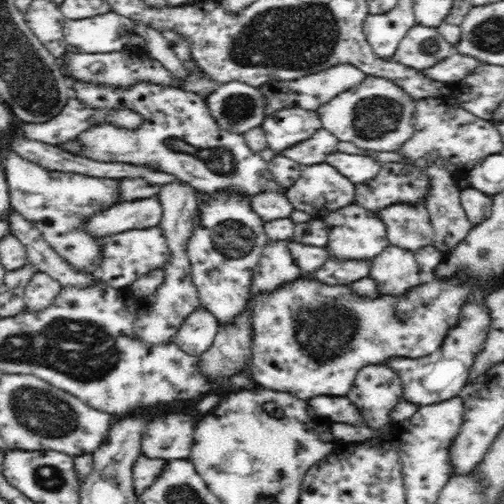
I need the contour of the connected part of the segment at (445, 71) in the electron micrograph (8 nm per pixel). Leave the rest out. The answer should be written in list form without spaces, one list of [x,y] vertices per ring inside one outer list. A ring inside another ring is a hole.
[[[457,52],[445,56],[440,62],[434,64],[434,67],[420,71],[420,74],[440,83],[452,84],[464,80],[468,74],[474,72],[474,68],[478,70],[478,66],[482,64],[484,62],[477,58]]]

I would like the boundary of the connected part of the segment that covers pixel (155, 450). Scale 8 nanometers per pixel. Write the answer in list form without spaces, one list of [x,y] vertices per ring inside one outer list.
[[[164,412],[160,416],[153,416],[144,429],[144,438],[140,442],[142,455],[166,462],[188,459],[194,436],[194,418],[182,412]]]

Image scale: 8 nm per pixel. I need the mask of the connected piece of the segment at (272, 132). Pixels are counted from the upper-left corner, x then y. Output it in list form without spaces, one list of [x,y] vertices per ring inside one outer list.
[[[302,108],[278,110],[276,114],[268,115],[261,127],[266,136],[268,148],[272,148],[274,152],[282,152],[310,138],[322,128],[318,114]]]

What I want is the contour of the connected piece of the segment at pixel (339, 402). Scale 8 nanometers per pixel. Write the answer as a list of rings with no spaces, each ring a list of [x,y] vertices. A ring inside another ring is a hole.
[[[313,396],[305,400],[320,416],[332,418],[332,423],[358,425],[362,422],[358,408],[346,396]]]

